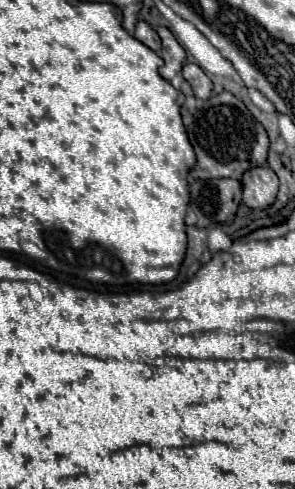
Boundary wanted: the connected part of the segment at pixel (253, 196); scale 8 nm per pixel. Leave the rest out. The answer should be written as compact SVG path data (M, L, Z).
M264 164L262 168L250 168L242 176L244 188L244 204L250 208L266 208L274 202L278 192L278 176L276 172Z

